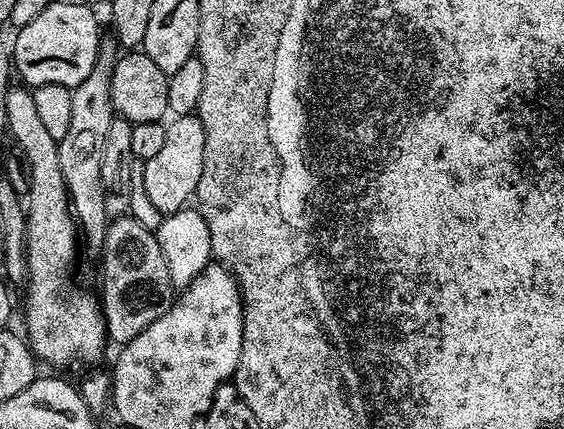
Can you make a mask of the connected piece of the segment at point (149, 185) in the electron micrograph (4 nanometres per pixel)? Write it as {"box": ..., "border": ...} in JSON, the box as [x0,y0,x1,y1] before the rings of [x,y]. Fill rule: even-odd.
{"box":[142,116,206,215],"border":[[[199,116],[176,117],[167,122],[167,127],[163,146],[142,165],[146,195],[165,215],[185,208],[195,198],[198,179],[202,179],[202,155],[206,155],[206,131]]]}

